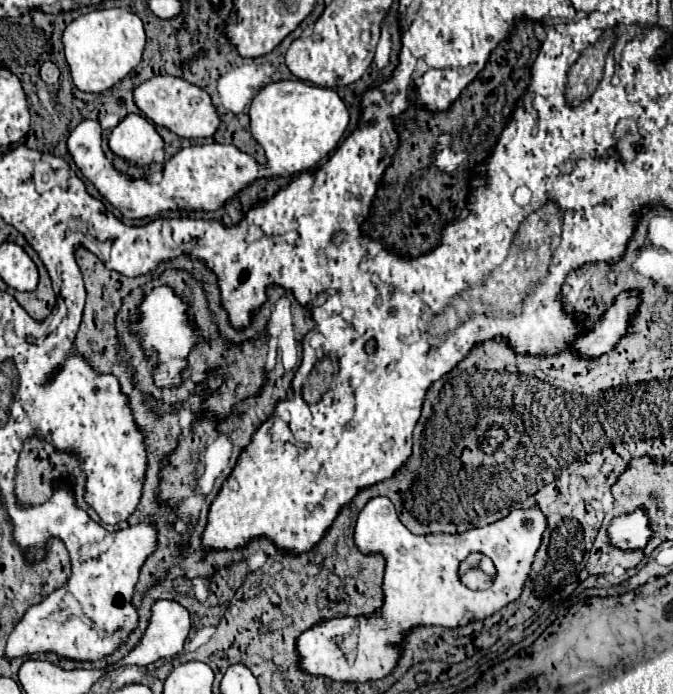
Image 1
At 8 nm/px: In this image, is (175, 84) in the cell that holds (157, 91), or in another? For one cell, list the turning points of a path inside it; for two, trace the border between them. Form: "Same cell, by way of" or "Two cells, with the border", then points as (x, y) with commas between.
Same cell, by way of (166, 86)

